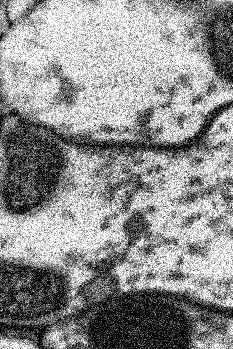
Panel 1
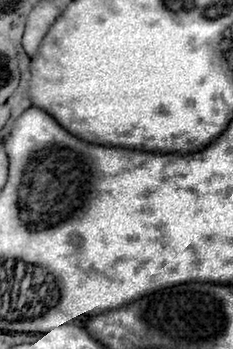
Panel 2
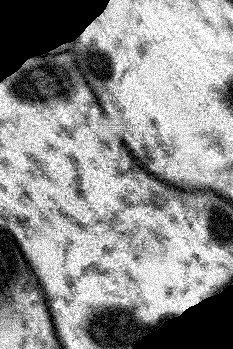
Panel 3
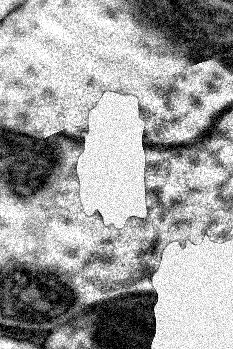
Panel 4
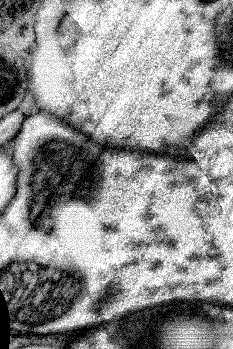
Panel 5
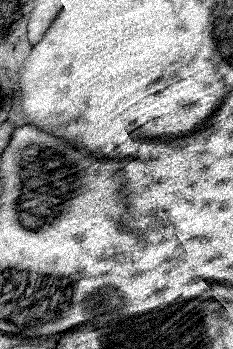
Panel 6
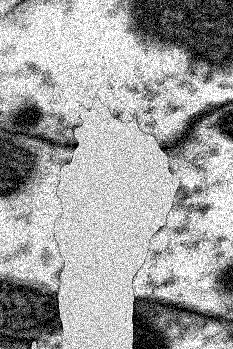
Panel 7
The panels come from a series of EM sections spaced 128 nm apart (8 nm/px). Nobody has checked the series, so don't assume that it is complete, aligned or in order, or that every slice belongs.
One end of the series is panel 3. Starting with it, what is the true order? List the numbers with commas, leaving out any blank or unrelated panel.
3, 7, 4, 1, 6, 5, 2

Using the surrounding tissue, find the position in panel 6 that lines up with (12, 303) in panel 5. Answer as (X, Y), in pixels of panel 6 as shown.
(14, 303)

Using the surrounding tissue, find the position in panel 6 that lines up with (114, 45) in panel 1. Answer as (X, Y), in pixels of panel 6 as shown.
(109, 30)

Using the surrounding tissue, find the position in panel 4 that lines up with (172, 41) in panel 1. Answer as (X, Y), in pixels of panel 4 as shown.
(161, 47)

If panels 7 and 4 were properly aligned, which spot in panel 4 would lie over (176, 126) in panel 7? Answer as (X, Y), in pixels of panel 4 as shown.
(187, 122)

